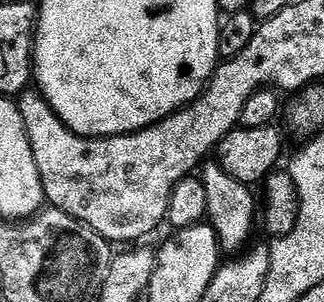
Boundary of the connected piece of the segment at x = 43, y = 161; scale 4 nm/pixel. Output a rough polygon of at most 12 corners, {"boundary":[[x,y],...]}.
{"boundary":[[254,33],[192,104],[84,138],[42,95],[17,103],[46,203],[127,246],[240,123],[295,94],[287,36]]}

